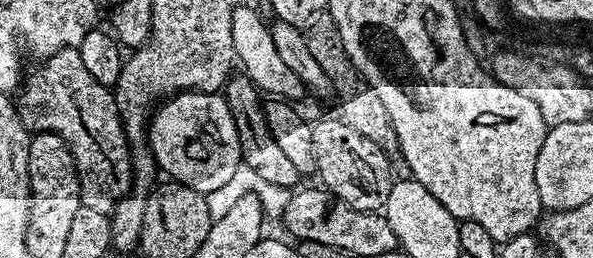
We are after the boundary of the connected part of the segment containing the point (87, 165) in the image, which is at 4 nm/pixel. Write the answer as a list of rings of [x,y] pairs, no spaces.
[[[77,48],[56,51],[39,65],[17,94],[18,117],[31,134],[55,133],[64,139],[74,160],[81,204],[109,214],[132,189],[130,146],[115,94],[92,79]]]

